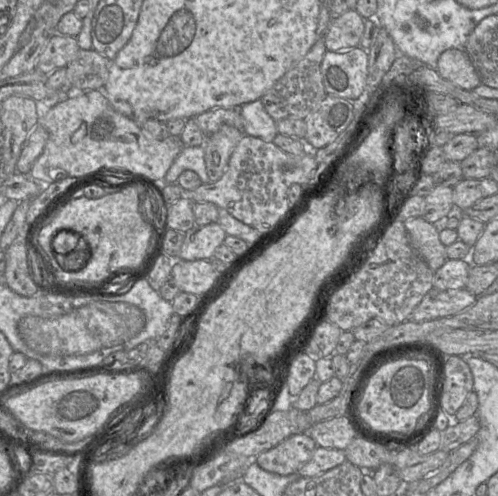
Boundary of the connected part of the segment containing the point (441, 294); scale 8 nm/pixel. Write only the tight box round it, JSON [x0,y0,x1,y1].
[409,287,477,322]

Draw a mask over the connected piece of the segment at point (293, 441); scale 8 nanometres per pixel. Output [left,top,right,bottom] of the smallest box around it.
[256,433,316,475]

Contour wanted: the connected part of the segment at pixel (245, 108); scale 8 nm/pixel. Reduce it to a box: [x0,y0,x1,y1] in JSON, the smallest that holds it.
[239,100,278,142]

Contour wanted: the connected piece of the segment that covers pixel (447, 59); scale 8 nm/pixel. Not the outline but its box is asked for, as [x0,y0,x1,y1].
[437,49,481,91]

